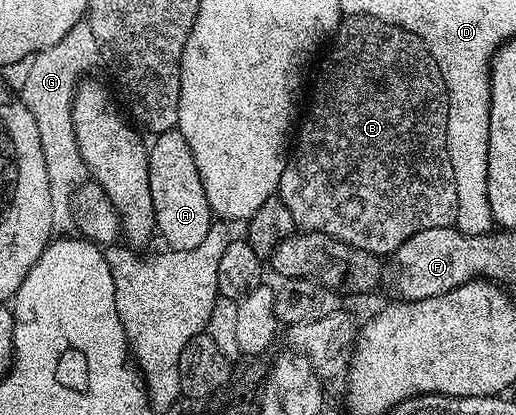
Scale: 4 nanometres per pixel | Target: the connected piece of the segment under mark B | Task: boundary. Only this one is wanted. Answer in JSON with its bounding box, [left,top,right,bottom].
[278,16,458,258]

